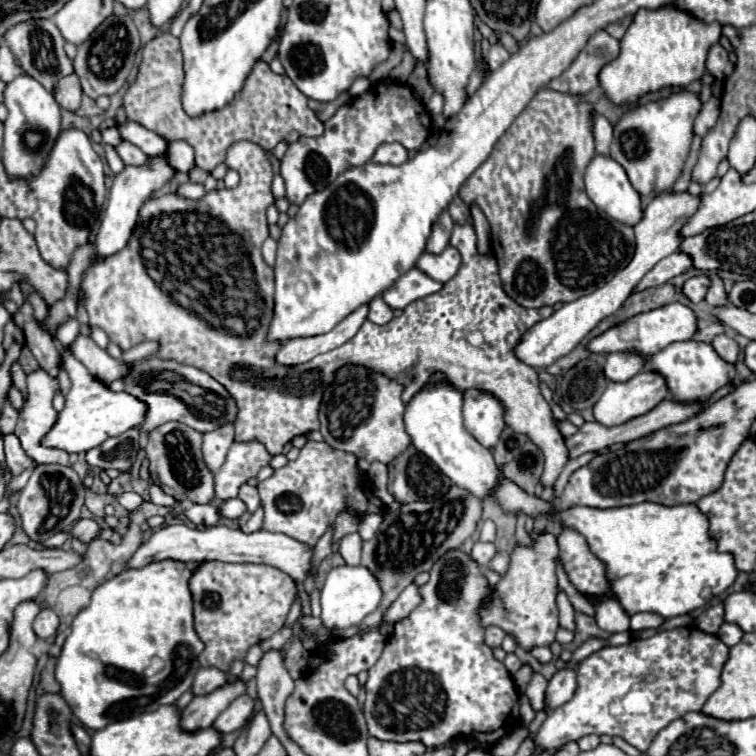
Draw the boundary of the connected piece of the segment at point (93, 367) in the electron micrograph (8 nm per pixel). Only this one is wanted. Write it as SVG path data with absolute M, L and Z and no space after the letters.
M78 336L72 344L72 352L88 368L88 372L92 372L92 376L104 384L120 380L128 374L130 366L108 356L108 352L98 348L90 336Z

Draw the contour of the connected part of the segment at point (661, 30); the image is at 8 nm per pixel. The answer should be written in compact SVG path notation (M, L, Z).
M676 8L640 10L620 40L620 54L598 72L604 96L618 106L634 104L640 96L660 88L686 88L706 74L706 54L722 36L720 24L704 24Z

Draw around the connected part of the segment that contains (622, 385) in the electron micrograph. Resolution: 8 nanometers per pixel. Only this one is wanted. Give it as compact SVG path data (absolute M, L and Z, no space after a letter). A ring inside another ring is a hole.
M642 370L626 382L610 382L608 388L604 390L604 394L600 396L600 400L594 406L594 418L604 426L618 426L618 424L624 424L624 422L628 422L636 416L642 416L642 414L650 412L668 394L670 392L668 392L664 376L660 376L654 370Z

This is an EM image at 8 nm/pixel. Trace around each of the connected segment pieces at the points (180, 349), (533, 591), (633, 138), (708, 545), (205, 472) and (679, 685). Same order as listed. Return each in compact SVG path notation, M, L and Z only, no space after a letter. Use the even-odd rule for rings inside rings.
M236 142L228 150L226 166L240 174L240 184L232 190L212 190L206 192L200 200L186 200L178 194L166 194L162 198L146 200L146 204L140 208L138 224L128 244L120 252L116 252L116 256L108 256L108 260L100 260L100 264L94 264L80 284L80 290L86 296L84 304L90 314L90 326L102 328L108 338L122 350L148 340L158 342L158 352L146 356L146 360L176 360L178 364L194 366L210 374L234 396L238 404L240 412L234 422L236 442L262 442L272 456L280 454L294 436L308 434L320 428L318 408L322 402L324 386L334 380L336 370L340 370L342 366L364 366L396 380L404 388L404 404L408 404L410 398L426 384L428 376L434 370L440 370L458 390L464 392L468 388L480 388L494 394L504 404L506 424L514 432L528 436L528 440L536 444L544 454L546 462L540 484L544 488L554 486L562 468L570 460L570 454L564 436L558 430L558 420L554 418L550 404L540 394L538 372L512 354L512 348L520 342L522 334L538 320L548 318L554 310L526 310L512 298L508 298L500 284L496 260L480 256L476 250L476 234L472 224L454 224L454 240L450 240L450 244L454 244L454 248L458 248L458 252L462 254L462 266L456 276L442 286L440 292L412 302L404 308L402 316L390 320L384 326L366 320L360 326L360 332L340 348L288 368L276 364L276 352L282 348L282 342L268 340L268 324L274 312L274 270L264 262L260 252L262 242L270 236L266 208L274 202L274 196L270 192L274 176L270 154L264 152L264 148L260 148L258 144Z
M540 532L538 536L530 534L532 544L516 544L512 550L512 562L506 576L492 588L490 602L480 608L484 626L500 626L508 634L514 634L518 644L526 650L532 646L550 646L558 628L558 608L556 608L556 560L558 544L556 536L550 532Z
M680 90L664 100L650 102L626 112L614 126L614 140L610 156L624 166L632 186L642 194L650 196L672 190L672 184L680 176L686 156L692 144L694 118L700 112L702 102L696 94Z
M642 502L634 506L620 506L608 510L574 506L570 510L560 510L558 518L560 522L564 522L564 526L576 528L582 536L586 536L590 550L608 568L606 572L612 580L614 596L630 616L636 612L656 612L662 618L688 614L700 606L710 604L710 600L714 596L720 596L726 588L730 588L738 576L734 556L716 550L716 540L708 532L710 522L696 504L662 506L654 502Z
M168 422L148 432L146 458L150 462L150 478L164 494L194 504L208 504L214 498L214 474L208 470L202 458L202 432L188 428L180 422Z
M694 626L660 630L652 638L636 638L622 646L604 646L580 662L578 688L574 692L574 698L556 708L546 718L540 732L536 734L534 744L548 752L554 752L566 742L578 740L586 734L608 734L622 736L628 744L632 744L640 752L646 752L652 738L672 720L678 720L684 714L700 710L704 706L710 694L720 686L720 674L724 662L728 660L728 652L730 648L716 634L702 632Z

